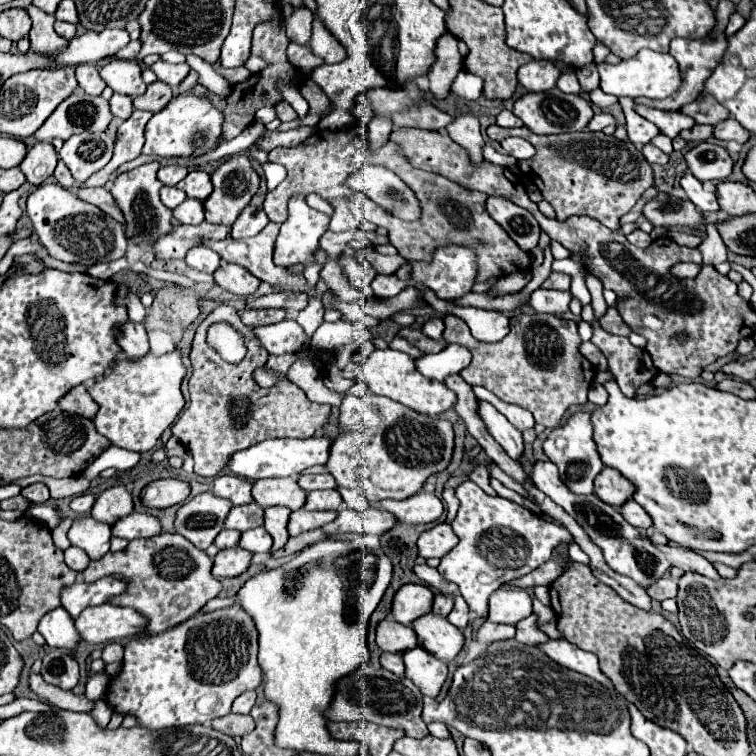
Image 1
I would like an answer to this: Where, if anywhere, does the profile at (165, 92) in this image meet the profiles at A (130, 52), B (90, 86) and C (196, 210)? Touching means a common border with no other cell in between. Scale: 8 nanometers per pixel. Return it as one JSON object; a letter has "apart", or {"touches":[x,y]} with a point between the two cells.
{"A":"apart","B":"apart","C":"apart"}

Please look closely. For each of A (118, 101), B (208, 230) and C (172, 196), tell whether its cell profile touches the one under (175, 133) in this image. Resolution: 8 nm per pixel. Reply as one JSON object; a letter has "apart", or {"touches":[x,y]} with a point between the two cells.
{"A":"apart","B":"apart","C":"apart"}

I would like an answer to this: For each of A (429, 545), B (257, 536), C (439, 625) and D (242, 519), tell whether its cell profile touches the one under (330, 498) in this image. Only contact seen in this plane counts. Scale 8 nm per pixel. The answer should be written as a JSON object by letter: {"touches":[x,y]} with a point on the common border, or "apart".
{"A":"apart","B":"apart","C":"apart","D":"apart"}

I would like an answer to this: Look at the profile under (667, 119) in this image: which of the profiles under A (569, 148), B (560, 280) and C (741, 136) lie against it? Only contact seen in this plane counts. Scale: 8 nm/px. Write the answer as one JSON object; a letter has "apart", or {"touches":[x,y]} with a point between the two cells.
{"A":"apart","B":"apart","C":"apart"}

